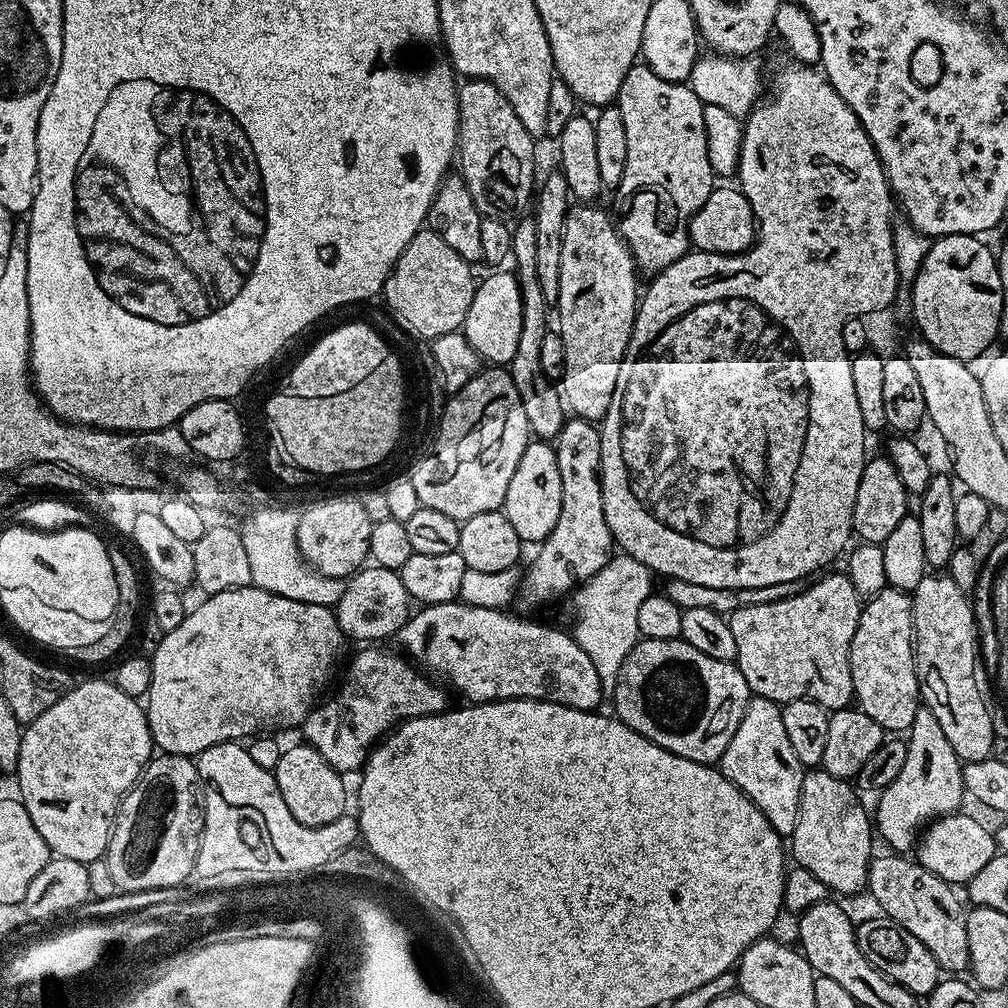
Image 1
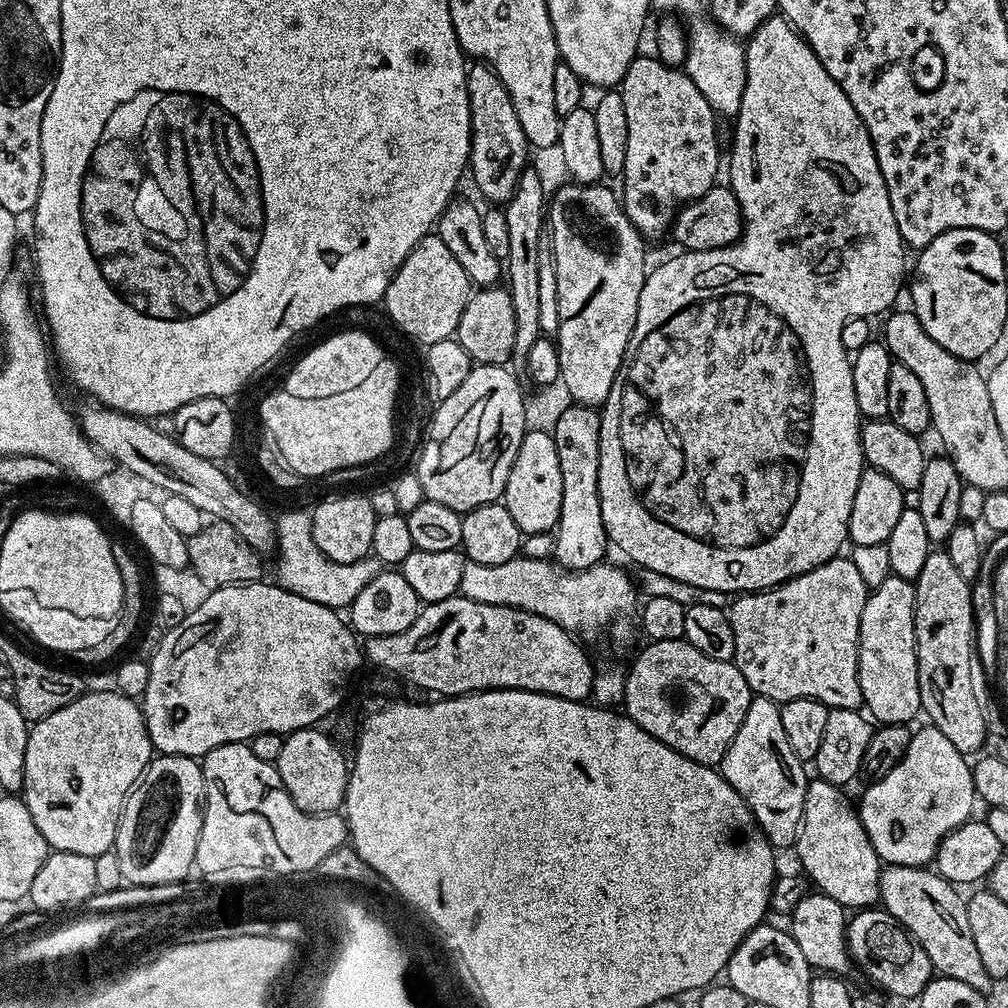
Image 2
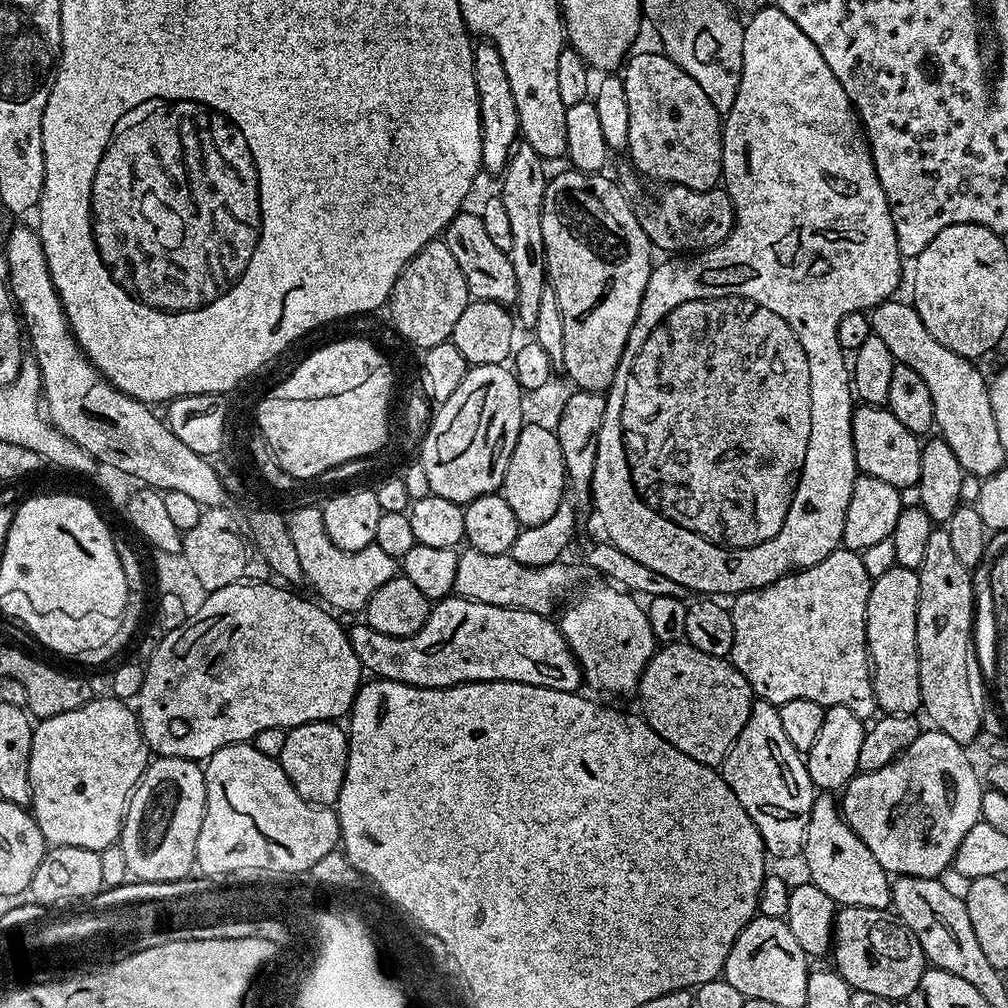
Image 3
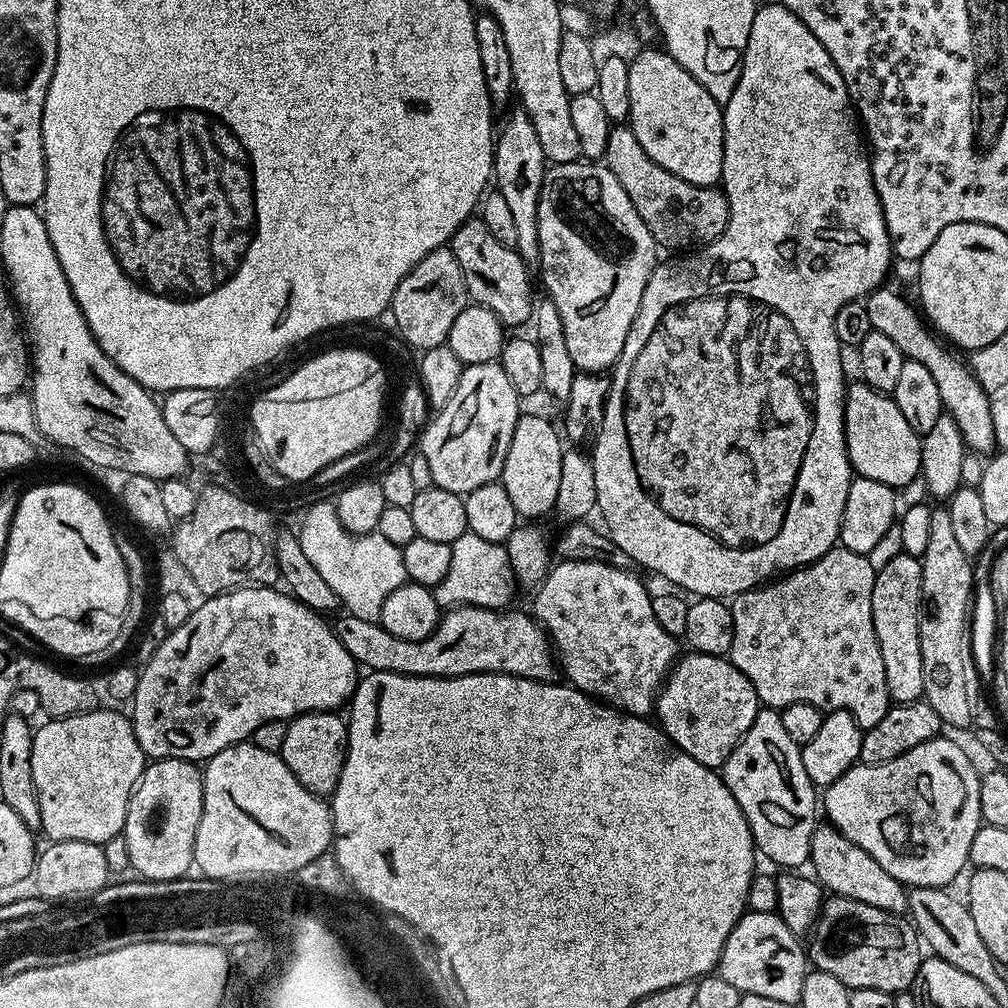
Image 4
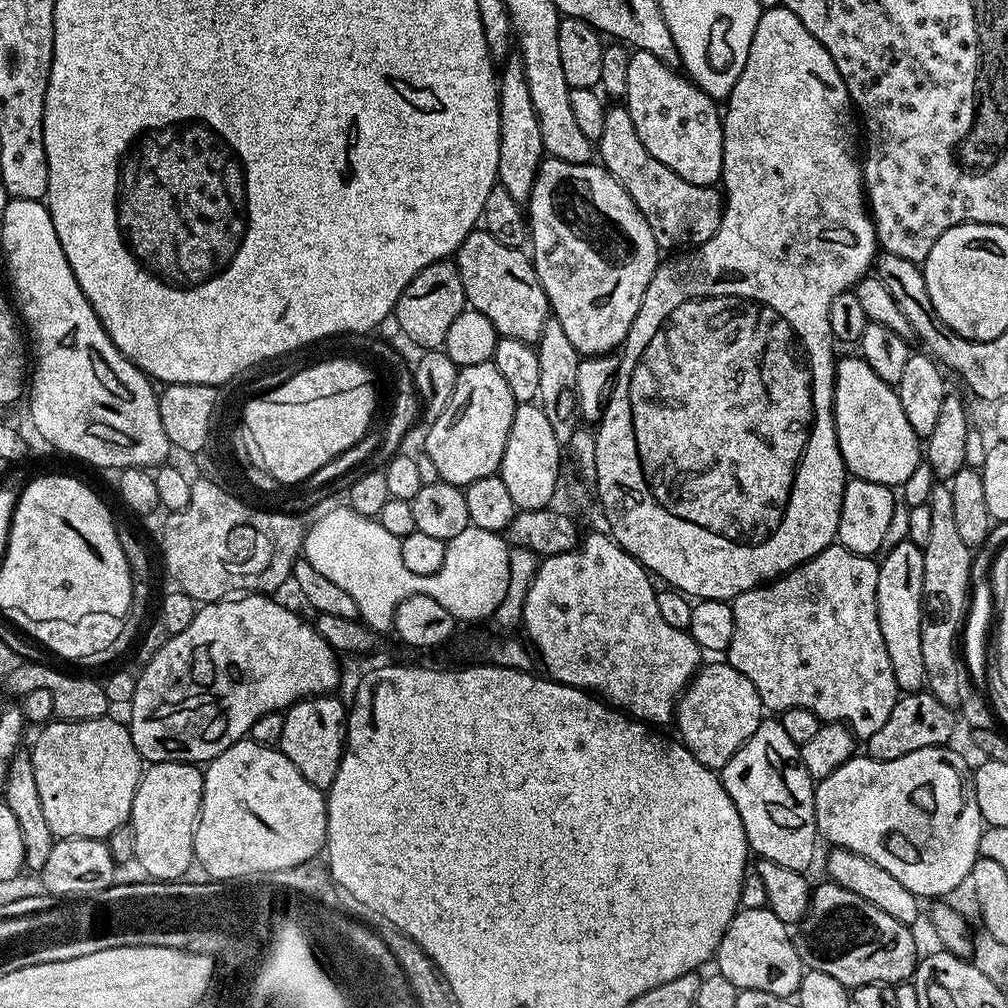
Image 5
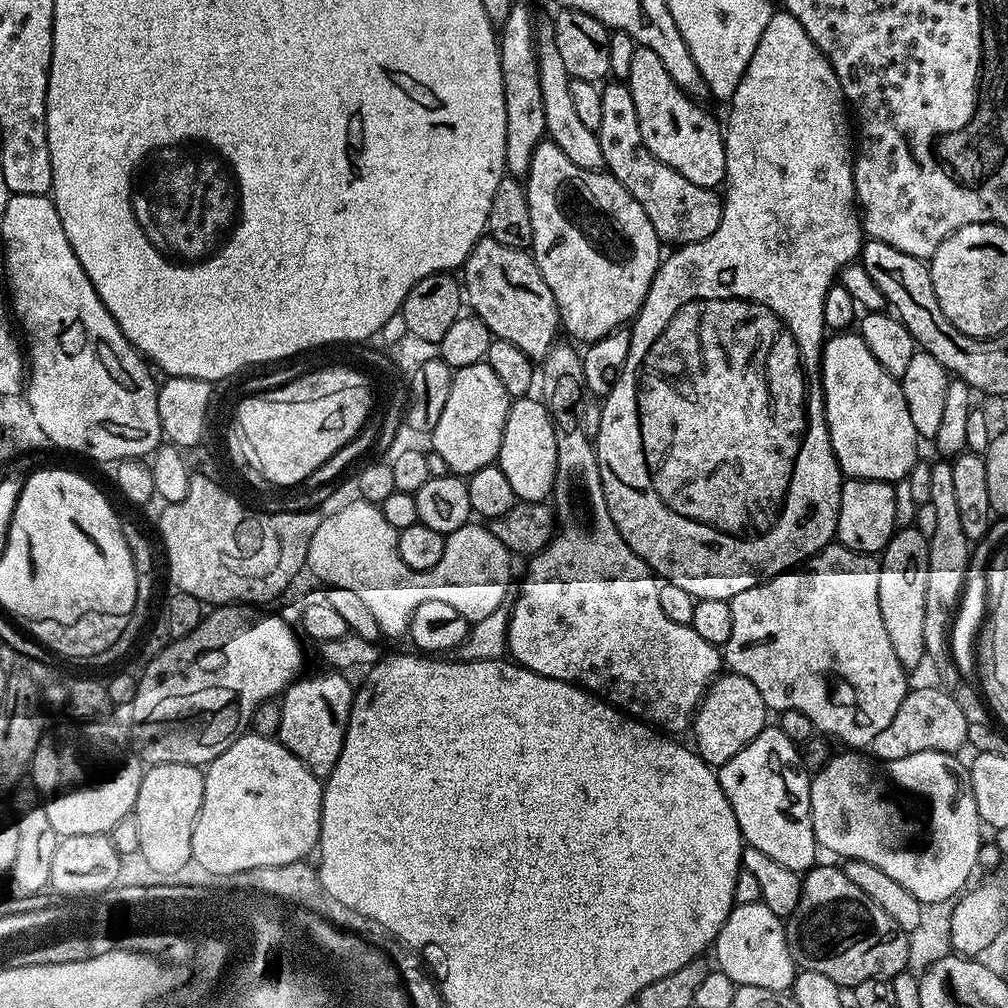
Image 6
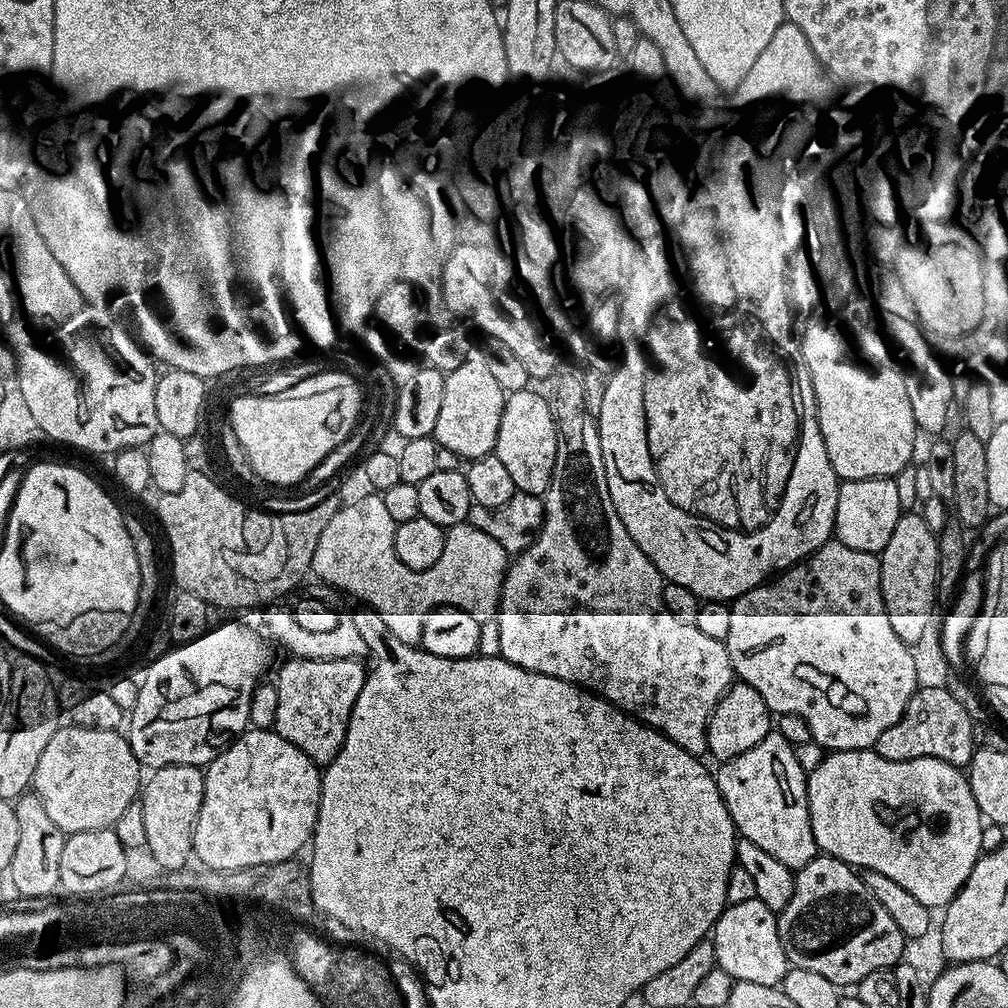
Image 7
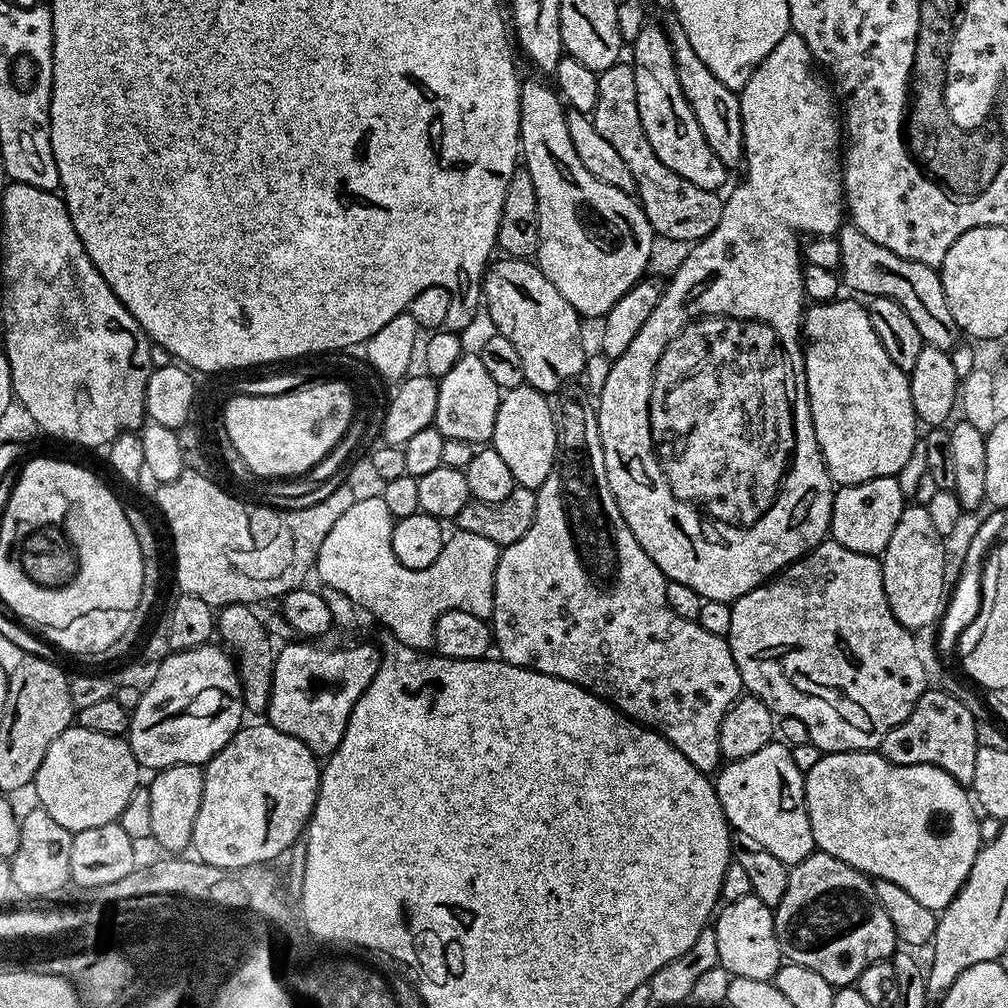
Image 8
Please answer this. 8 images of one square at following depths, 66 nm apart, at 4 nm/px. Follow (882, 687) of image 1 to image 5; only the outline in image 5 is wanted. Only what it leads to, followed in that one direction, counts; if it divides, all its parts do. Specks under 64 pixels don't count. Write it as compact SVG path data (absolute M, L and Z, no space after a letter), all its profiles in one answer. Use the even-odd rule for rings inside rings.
M914 541L898 542L894 550L884 552L878 564L878 626L882 630L882 642L886 642L886 654L890 654L890 666L894 666L894 678L901 693L918 692L925 687L922 662L922 614L924 613L924 550Z

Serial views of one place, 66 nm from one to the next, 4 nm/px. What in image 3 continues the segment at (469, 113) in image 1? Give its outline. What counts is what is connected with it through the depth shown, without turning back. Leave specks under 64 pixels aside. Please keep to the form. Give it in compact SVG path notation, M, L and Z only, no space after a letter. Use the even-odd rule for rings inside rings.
M480 42L472 49L474 54L474 82L478 86L478 106L482 122L482 168L485 173L503 173L508 165L512 149L520 136L520 119L518 106L514 102L514 90L510 90L510 82L506 78L506 66L502 66L502 58L493 44Z

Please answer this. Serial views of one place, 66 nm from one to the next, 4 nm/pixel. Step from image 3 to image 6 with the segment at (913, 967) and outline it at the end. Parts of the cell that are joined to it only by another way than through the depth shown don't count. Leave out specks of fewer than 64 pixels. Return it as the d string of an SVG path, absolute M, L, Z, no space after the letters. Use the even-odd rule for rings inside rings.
M817 863L803 873L800 885L802 898L798 898L794 914L787 917L784 925L788 949L796 960L797 969L826 974L830 982L840 985L841 989L851 990L867 980L891 978L908 968L909 933L902 931L898 922L894 922L874 898L862 894L862 890L846 878L843 867Z

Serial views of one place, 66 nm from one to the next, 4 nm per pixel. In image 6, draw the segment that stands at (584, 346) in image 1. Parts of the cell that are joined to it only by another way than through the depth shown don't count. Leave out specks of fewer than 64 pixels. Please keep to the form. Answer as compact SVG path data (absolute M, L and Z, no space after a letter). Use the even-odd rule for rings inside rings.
M547 138L541 140L540 145L534 150L534 158L528 167L526 187L528 190L528 205L530 206L530 226L532 227L530 255L536 261L542 278L546 278L546 286L550 286L550 294L554 294L554 302L560 311L563 331L565 333L568 331L573 336L569 336L573 341L591 342L610 334L616 328L625 327L640 311L642 302L650 290L650 282L656 271L660 269L662 259L662 251L660 252L662 242L658 238L654 226L650 226L650 218L646 218L646 210L642 210L642 206L638 206L638 202L628 193L626 186L619 184L607 171L591 172L585 168L574 166L574 162L570 162L570 158L566 158L566 154L562 154L562 150L558 150L558 146L553 140Z

